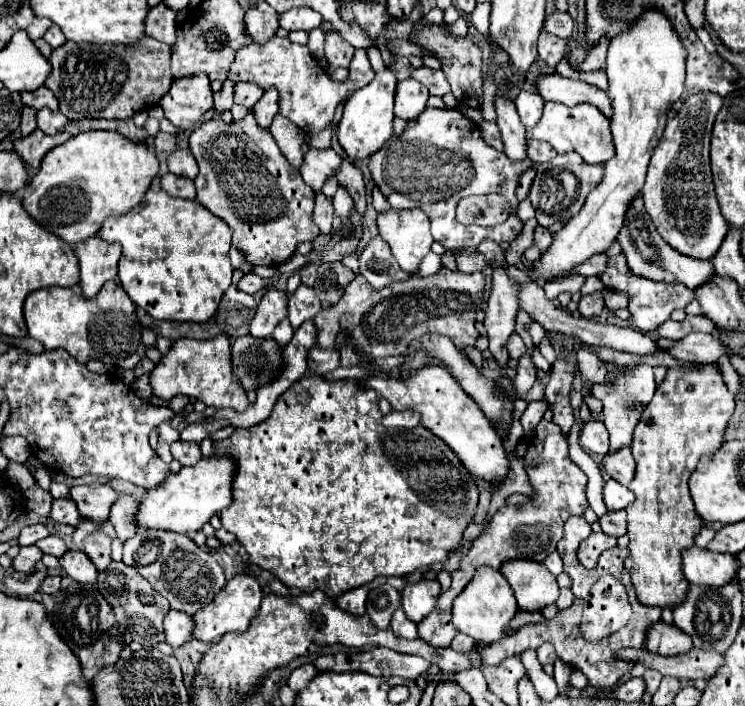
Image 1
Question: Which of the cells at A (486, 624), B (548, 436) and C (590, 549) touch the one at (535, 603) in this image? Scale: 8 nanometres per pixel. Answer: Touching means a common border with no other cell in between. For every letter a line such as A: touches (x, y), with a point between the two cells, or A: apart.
A: touches (511, 588)
B: touches (521, 558)
C: apart

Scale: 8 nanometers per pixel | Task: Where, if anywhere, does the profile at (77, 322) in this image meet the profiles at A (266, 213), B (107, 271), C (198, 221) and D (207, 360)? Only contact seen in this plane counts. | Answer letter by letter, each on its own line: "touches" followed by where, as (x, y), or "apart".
A: apart
B: touches (97, 293)
C: touches (126, 292)
D: apart

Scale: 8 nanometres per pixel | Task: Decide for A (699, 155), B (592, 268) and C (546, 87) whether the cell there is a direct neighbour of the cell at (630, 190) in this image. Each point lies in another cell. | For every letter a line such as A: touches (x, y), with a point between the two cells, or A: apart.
A: touches (651, 155)
B: touches (586, 260)
C: touches (611, 106)

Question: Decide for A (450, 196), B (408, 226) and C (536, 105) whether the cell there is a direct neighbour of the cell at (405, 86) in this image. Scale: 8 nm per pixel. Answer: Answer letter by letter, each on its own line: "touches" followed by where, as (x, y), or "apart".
A: touches (418, 116)
B: apart
C: apart

